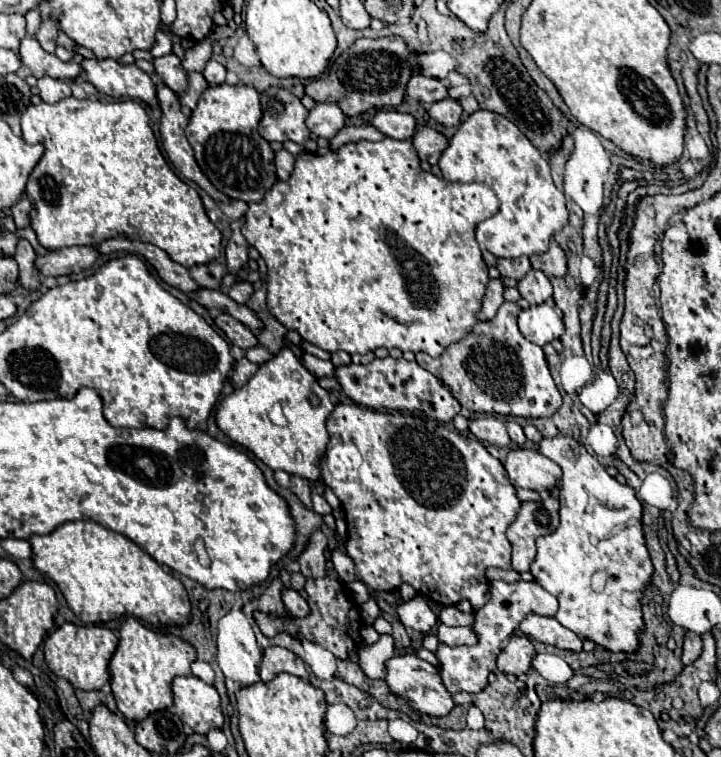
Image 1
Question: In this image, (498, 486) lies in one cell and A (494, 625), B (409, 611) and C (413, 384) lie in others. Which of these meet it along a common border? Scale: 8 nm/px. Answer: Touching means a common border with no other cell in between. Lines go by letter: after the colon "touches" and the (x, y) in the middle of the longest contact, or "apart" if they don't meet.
A: touches (487, 600)
B: touches (422, 596)
C: touches (384, 409)

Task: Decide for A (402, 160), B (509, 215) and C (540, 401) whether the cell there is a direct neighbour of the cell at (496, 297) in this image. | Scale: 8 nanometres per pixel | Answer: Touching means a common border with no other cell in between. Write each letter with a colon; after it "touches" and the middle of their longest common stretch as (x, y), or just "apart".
A: touches (483, 299)
B: apart
C: touches (495, 314)

